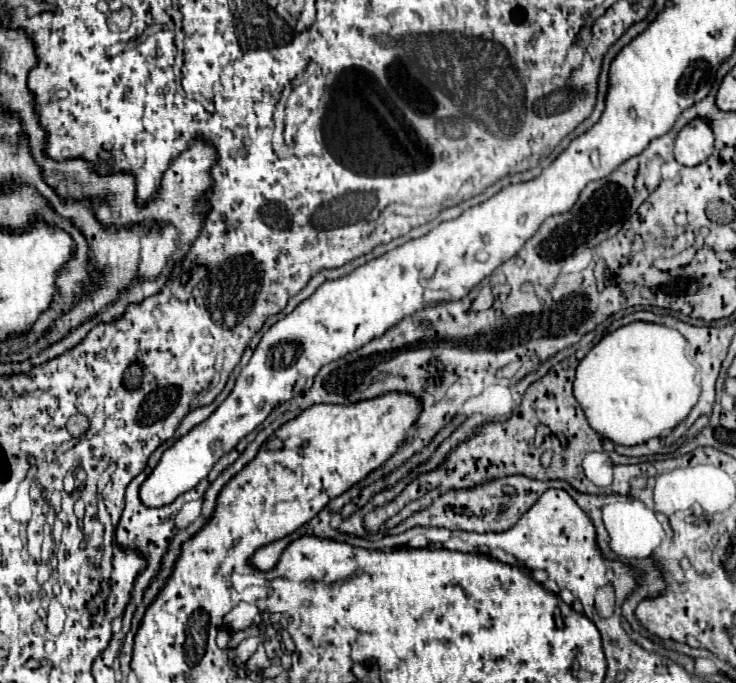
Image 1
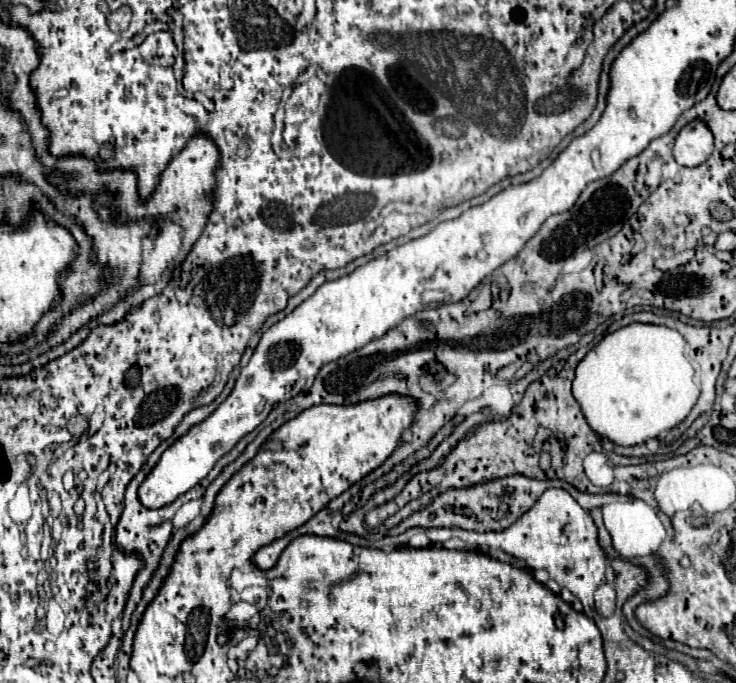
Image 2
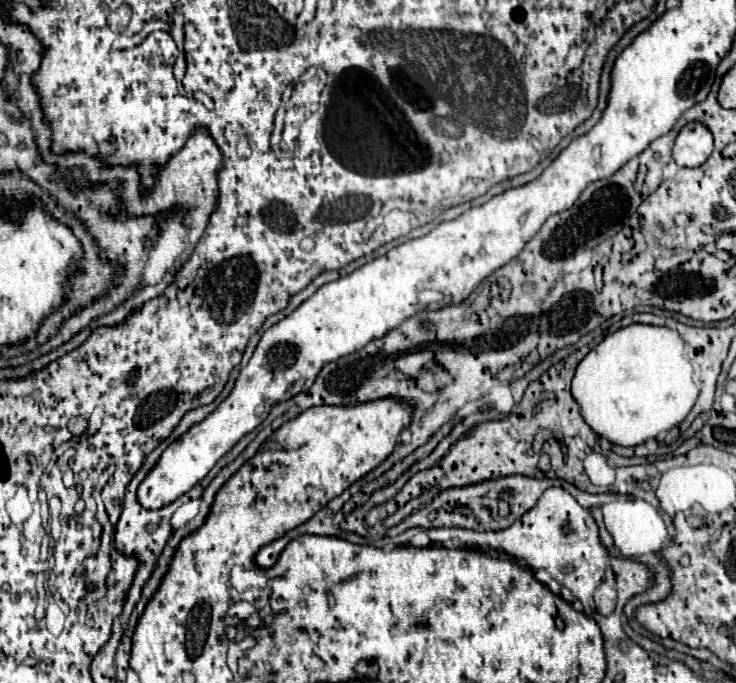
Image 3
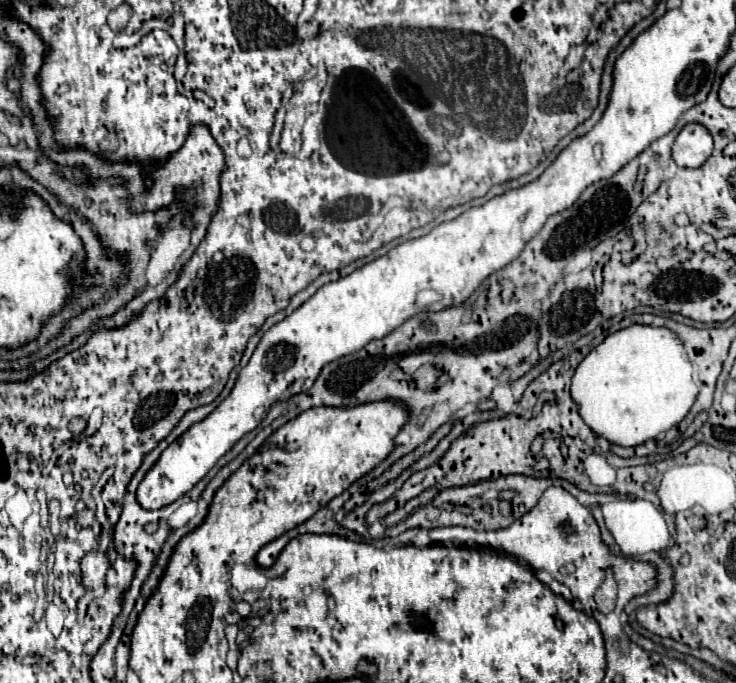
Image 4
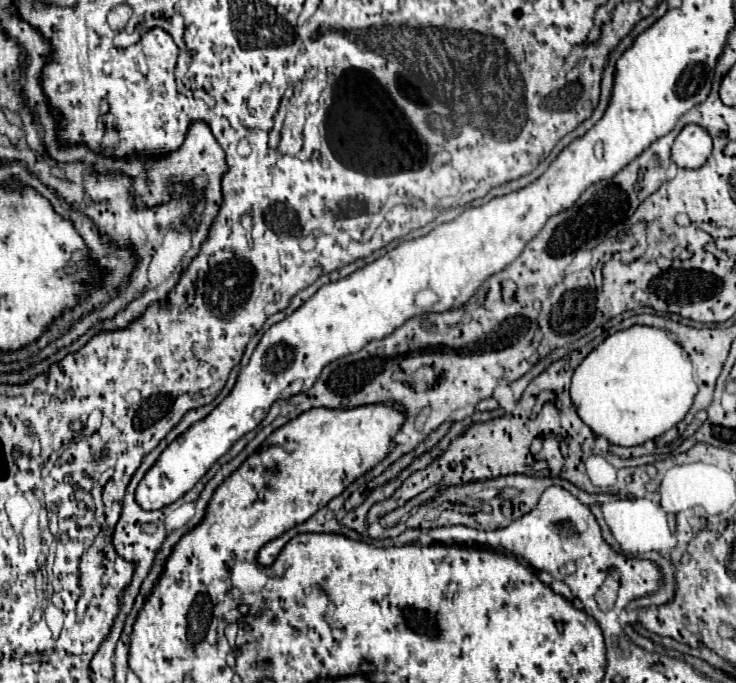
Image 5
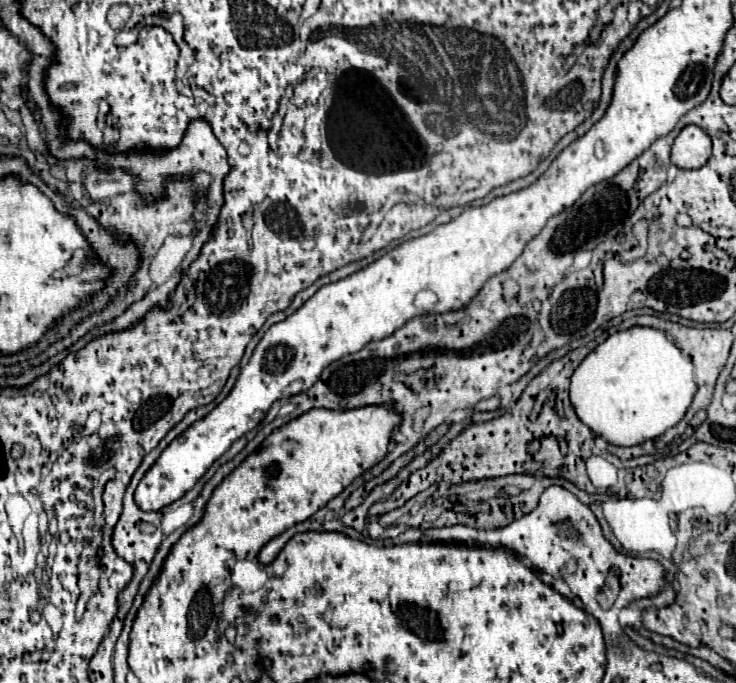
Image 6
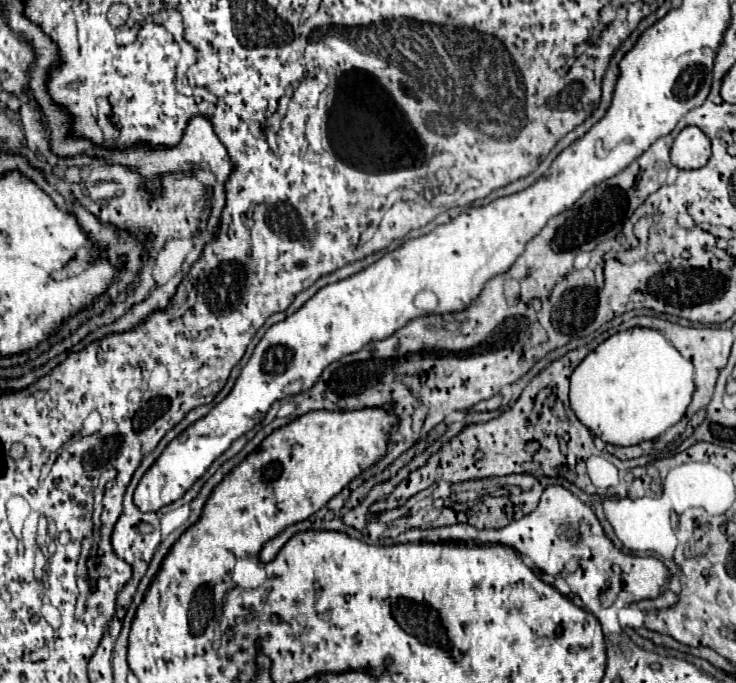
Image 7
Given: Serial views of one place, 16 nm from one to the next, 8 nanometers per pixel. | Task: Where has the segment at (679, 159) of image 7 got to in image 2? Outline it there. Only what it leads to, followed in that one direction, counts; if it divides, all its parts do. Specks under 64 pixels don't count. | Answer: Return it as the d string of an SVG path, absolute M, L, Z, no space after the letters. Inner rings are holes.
M694 120L680 130L674 146L674 158L680 166L698 166L712 154L712 150L712 130L702 120Z

